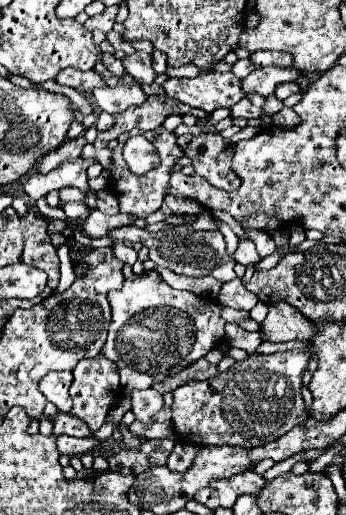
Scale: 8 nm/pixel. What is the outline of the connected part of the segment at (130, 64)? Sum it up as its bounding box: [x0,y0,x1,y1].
[122,52,156,84]

